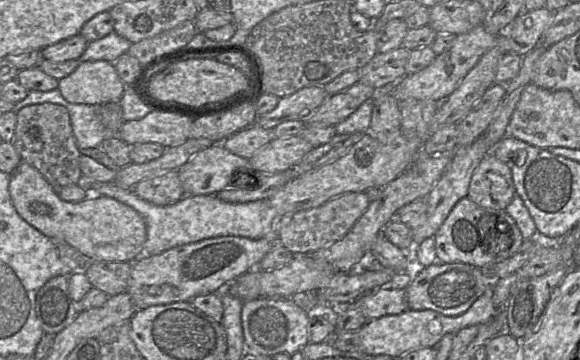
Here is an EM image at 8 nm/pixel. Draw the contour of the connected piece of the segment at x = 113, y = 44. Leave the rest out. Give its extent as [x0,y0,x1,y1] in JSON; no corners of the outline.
[79,31,132,63]

